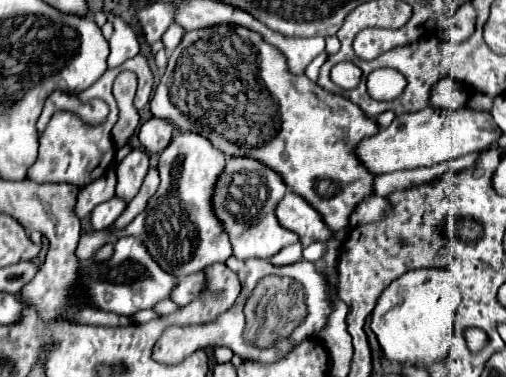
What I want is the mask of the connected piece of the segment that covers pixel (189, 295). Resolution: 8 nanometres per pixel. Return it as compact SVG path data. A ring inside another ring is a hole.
M204 272L186 276L186 278L178 278L176 286L170 292L170 300L176 302L178 306L186 306L190 300L198 296L202 286L204 286Z

